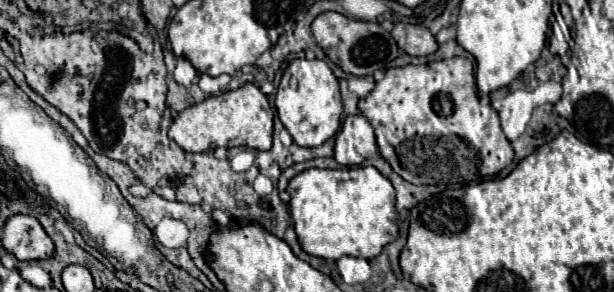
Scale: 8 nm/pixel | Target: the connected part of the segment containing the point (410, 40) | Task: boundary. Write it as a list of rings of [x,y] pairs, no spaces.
[[[400,22],[400,24],[394,24],[392,36],[398,42],[400,50],[404,50],[410,56],[428,56],[438,48],[434,36],[424,26]]]

